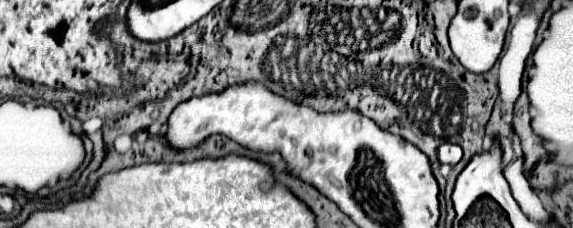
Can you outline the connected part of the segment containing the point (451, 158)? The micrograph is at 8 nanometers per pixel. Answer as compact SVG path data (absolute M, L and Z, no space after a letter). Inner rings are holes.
M443 144L441 148L439 148L439 162L441 164L449 164L449 166L455 166L459 160L461 160L461 156L463 156L463 150L461 150L461 146L457 146L457 144Z

